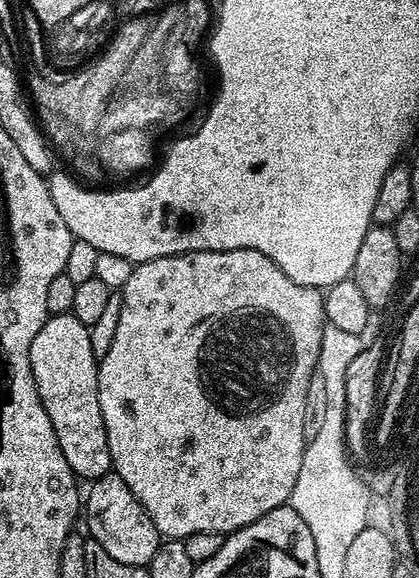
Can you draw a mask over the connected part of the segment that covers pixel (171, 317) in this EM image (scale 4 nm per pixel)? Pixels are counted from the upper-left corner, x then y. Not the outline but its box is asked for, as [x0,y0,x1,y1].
[97,248,327,538]

